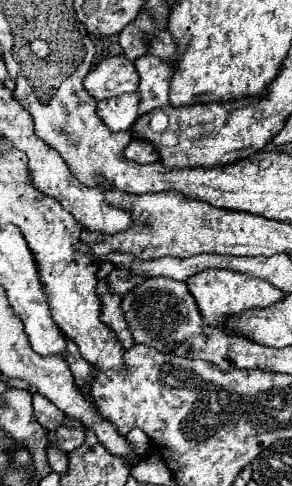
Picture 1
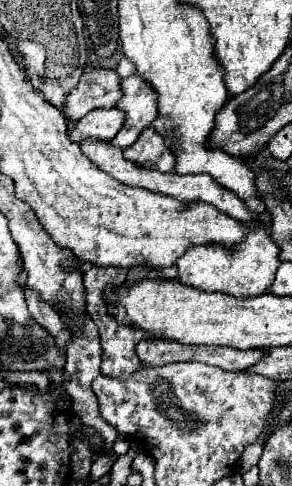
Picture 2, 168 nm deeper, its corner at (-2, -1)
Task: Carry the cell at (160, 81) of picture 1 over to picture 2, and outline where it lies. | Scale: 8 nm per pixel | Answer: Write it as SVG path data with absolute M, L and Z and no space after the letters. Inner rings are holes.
M138 74L124 78L122 90L124 96L116 106L126 112L126 122L124 128L114 136L112 144L128 148L138 140L138 134L142 134L142 130L148 128L158 116L158 94L154 94L154 88L146 84L144 78L138 78Z

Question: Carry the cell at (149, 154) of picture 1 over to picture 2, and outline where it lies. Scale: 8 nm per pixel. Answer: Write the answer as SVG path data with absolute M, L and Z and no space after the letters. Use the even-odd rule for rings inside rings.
M152 126L146 128L130 148L124 150L124 156L136 164L142 164L160 172L170 172L176 162L166 140Z

